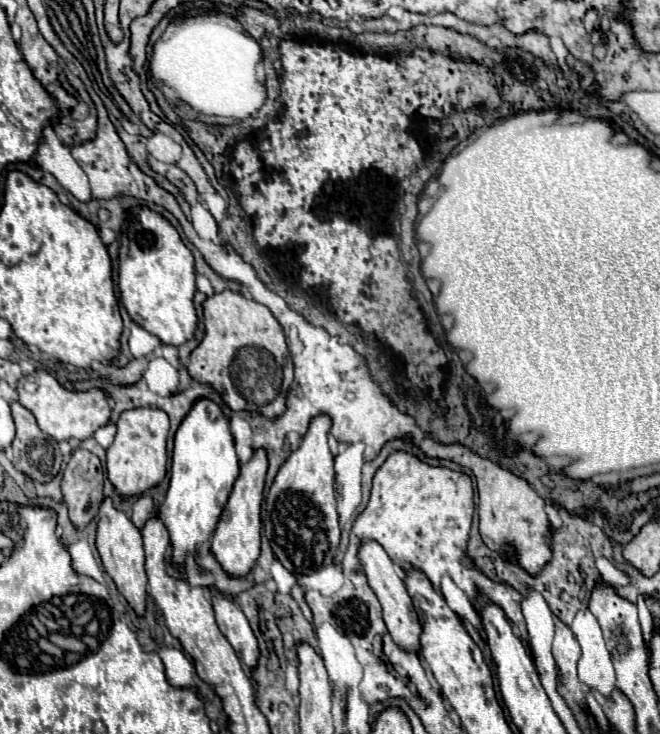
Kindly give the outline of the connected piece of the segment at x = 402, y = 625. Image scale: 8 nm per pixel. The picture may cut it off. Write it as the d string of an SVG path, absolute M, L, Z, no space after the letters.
M368 540L360 546L360 552L358 552L358 558L364 566L364 572L368 576L368 584L370 588L374 590L376 598L380 600L382 604L382 610L384 610L384 622L388 626L388 632L392 636L392 640L406 652L412 652L412 654L418 654L420 652L420 632L422 632L422 624L416 616L416 610L412 608L412 600L406 592L406 586L404 586L404 580L400 576L400 570L396 568L396 564L390 560L390 556L384 552L384 548L374 542L374 540Z

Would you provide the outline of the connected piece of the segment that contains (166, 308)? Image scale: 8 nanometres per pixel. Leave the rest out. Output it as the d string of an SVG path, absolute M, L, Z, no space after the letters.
M136 206L128 210L126 222L122 232L124 238L120 238L120 300L130 318L158 336L162 344L180 346L192 340L198 328L198 316L194 310L194 256L184 246L174 226L158 212Z

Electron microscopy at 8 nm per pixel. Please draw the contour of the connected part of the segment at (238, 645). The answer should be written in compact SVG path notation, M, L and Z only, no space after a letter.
M210 588L210 594L212 594L212 608L216 612L216 622L218 622L220 632L232 644L240 662L252 670L252 664L256 664L260 650L258 650L256 636L254 636L246 616L232 600L224 598L218 590Z

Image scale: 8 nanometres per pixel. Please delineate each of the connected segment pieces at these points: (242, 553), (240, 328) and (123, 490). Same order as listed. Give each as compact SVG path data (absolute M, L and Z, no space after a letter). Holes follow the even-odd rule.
M256 450L252 460L248 464L240 466L240 476L234 482L228 504L226 504L226 508L218 520L218 528L212 536L210 550L212 550L214 558L220 562L222 570L234 578L246 578L252 572L252 568L260 556L260 530L262 530L260 504L262 504L266 470L268 470L268 458L266 458L264 450Z
M226 290L206 298L204 326L206 326L206 336L200 342L200 346L190 354L188 374L196 382L210 384L218 394L222 394L224 402L234 412L248 410L250 406L252 410L258 410L266 418L276 418L284 414L286 396L294 380L294 366L290 362L290 352L286 346L284 332L278 320L272 316L272 312L260 302L248 300L238 292ZM280 384L282 384L282 390L278 392ZM262 396L276 396L276 400L256 406L262 402Z
M134 408L122 412L116 422L116 438L106 450L108 456L108 480L112 482L116 494L126 500L130 496L140 496L142 492L160 484L166 476L166 440L168 440L168 414L158 408Z

